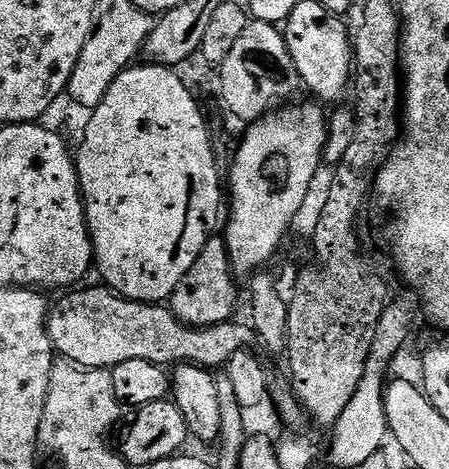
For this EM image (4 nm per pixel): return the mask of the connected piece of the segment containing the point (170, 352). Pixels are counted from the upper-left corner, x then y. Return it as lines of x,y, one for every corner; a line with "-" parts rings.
100,287
70,291
49,309
49,337
54,353
58,357
74,360
83,368
112,370
119,366
119,362
143,358
162,366
200,364
203,368
212,369
213,347
217,340
234,340
237,346
254,343
255,333
248,323
226,322
210,328
192,328
190,324
178,320
168,306
128,300
108,287

